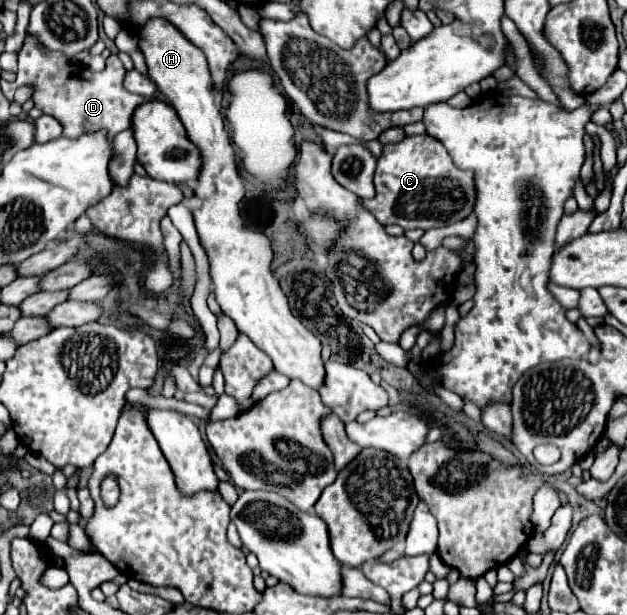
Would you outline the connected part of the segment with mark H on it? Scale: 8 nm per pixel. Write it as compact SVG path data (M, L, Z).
M164 17L146 21L138 37L150 79L176 109L190 141L196 143L202 151L202 169L194 187L196 197L202 203L194 211L194 221L200 243L208 253L214 295L220 309L234 321L240 333L250 337L250 341L272 359L278 373L286 375L288 379L300 379L312 389L322 389L326 369L320 357L320 339L292 315L288 299L282 295L282 289L272 275L270 239L266 239L266 235L260 235L260 231L250 231L250 227L242 223L238 203L244 195L244 183L238 177L234 149L224 129L222 93L212 83L206 55Z

